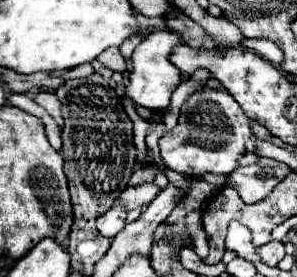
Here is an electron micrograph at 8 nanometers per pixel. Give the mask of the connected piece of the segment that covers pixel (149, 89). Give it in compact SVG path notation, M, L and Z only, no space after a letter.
M156 31L136 47L132 55L132 71L128 77L128 85L124 87L124 93L128 99L152 111L162 111L164 107L168 107L170 97L180 83L180 71L174 65L170 65L168 57L174 45L180 45L180 43L182 41L178 41L178 35L170 35L170 31Z

